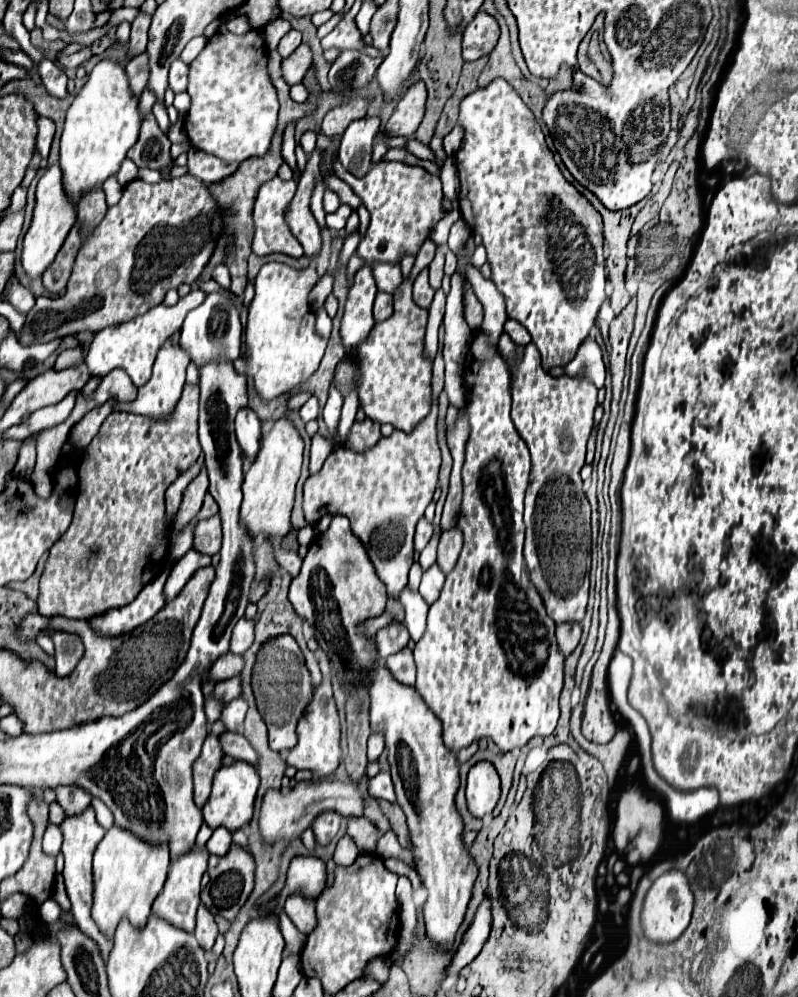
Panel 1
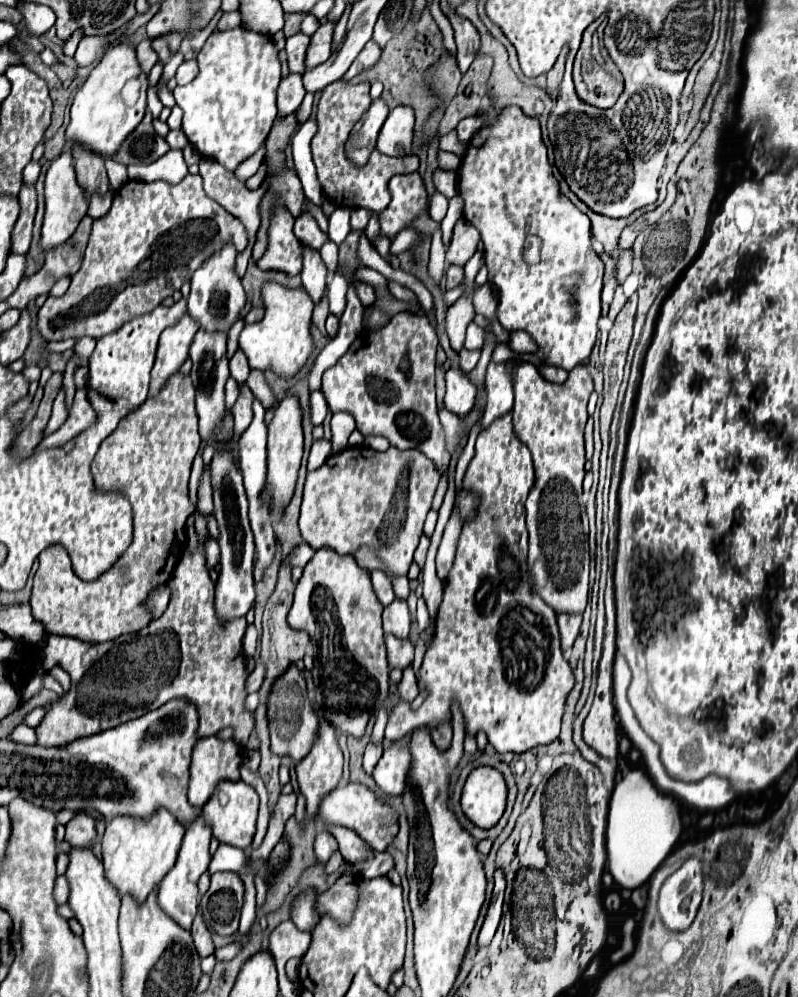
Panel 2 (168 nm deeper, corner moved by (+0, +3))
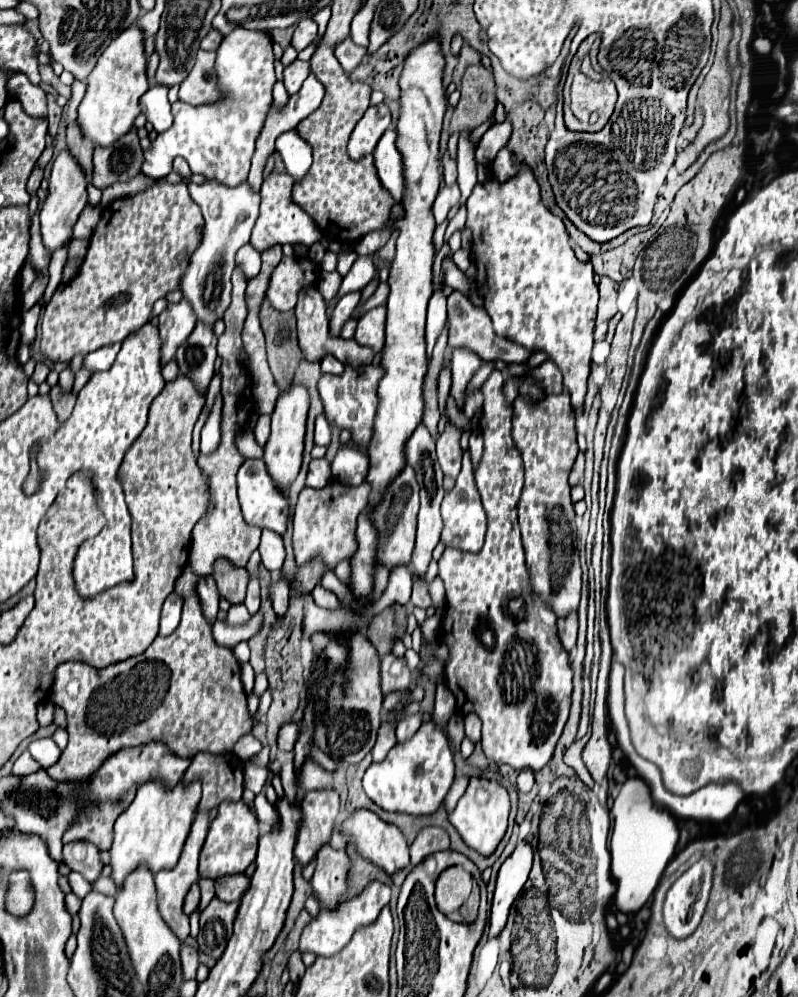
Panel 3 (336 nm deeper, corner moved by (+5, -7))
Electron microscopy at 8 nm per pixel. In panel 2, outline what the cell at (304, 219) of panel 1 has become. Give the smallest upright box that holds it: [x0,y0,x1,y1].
[302,244,326,302]

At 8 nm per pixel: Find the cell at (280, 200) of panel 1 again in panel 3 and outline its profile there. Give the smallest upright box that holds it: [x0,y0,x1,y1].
[267,258,319,312]

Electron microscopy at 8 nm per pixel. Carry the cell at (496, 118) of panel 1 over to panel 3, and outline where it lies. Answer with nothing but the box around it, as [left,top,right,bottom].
[467,166,599,414]

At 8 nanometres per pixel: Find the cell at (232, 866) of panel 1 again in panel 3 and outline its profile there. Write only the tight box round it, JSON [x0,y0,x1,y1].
[199,898,237,960]

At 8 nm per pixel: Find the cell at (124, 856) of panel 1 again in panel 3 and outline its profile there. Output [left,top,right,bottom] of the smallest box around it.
[109,780,201,888]

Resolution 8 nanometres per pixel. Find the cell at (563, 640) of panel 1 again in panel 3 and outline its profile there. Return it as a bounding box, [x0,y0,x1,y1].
[557,612,577,652]

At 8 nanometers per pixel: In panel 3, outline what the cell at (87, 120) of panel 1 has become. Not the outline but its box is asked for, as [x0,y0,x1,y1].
[77,22,149,146]

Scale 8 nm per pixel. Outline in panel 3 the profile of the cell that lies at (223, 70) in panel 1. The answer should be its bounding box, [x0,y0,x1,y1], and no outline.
[141,30,275,186]

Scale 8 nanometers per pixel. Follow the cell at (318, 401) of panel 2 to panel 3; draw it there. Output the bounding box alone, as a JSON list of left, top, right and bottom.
[315,416,331,446]

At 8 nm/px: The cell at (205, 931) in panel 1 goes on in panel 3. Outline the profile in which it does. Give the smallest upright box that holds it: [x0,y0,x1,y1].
[181,946,199,980]

